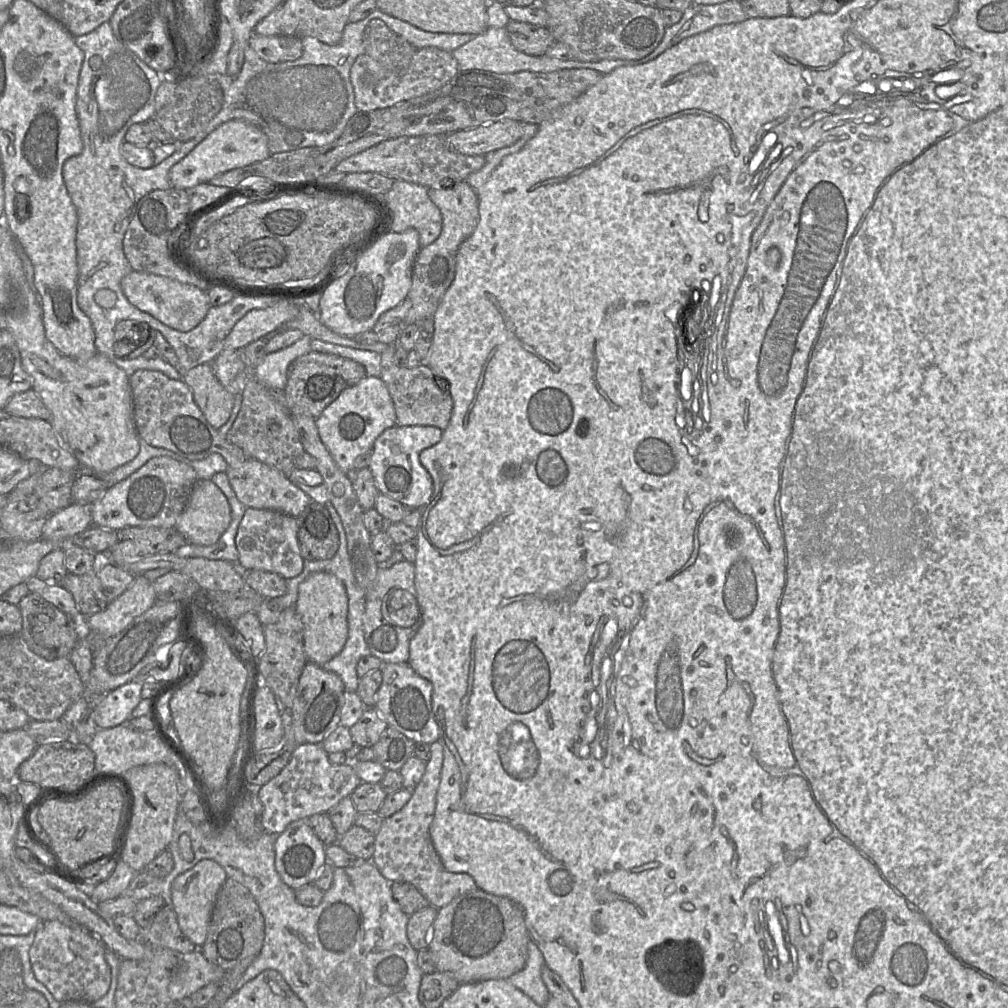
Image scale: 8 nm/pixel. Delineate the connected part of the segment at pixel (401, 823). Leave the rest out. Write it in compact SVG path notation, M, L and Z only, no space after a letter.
M438 740L430 744L430 753L425 772L410 800L398 812L383 820L375 835L372 862L389 882L412 884L429 901L430 906L440 909L458 896L478 889L478 886L468 873L448 872L432 843L430 824L434 819L443 765L443 748Z

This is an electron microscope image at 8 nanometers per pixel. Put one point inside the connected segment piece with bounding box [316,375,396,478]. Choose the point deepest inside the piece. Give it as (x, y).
(349, 426)

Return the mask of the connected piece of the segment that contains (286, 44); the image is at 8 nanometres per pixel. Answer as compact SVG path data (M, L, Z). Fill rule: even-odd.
M253 33L250 47L266 62L279 63L294 61L301 57L301 39L295 36L262 36Z

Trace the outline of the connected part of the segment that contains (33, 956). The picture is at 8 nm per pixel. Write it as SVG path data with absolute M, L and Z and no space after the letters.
M56 920L42 921L35 930L29 960L35 978L60 1003L79 1001L88 1004L100 999L110 984L110 969L105 960L108 950L101 940L83 927L69 927Z

